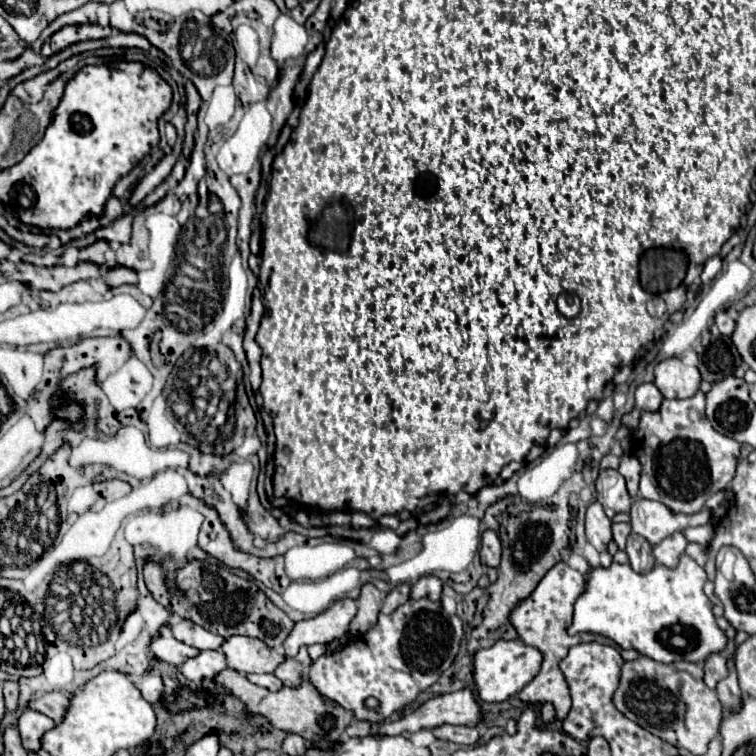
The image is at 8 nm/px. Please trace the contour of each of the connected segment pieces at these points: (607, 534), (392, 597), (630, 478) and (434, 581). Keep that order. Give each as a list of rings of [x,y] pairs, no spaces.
[[[593,502],[585,514],[585,530],[587,540],[595,546],[597,552],[605,552],[611,540],[611,520],[605,516],[599,502]]]
[[[399,584],[391,592],[385,594],[381,612],[393,612],[393,608],[405,604],[405,600],[409,600],[409,584]]]
[[[623,454],[619,472],[627,480],[627,490],[629,490],[629,496],[633,498],[637,494],[637,490],[639,490],[639,474],[641,474],[639,460],[633,454]]]
[[[423,576],[411,586],[411,598],[415,598],[415,600],[419,600],[419,598],[439,600],[441,586],[443,586],[443,582],[437,576]]]

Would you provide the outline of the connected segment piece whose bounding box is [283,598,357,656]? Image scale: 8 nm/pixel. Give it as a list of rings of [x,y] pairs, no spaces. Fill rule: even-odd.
[[[351,598],[333,602],[325,612],[315,618],[295,622],[291,634],[287,636],[283,648],[287,656],[295,656],[301,646],[311,644],[329,644],[331,640],[341,638],[349,630],[349,622],[357,614],[357,604]]]

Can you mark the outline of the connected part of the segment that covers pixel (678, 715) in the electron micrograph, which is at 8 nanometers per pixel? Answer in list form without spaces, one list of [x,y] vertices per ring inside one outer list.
[[[639,656],[633,662],[625,662],[613,702],[629,720],[641,724],[661,740],[689,750],[691,754],[707,752],[707,744],[717,736],[723,716],[723,706],[717,700],[717,694],[703,682],[701,664],[685,660],[661,664],[647,656]]]

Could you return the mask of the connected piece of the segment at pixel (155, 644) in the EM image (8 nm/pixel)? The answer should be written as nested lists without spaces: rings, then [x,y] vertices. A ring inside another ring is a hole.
[[[159,634],[157,638],[153,638],[151,646],[149,646],[151,654],[157,658],[157,660],[163,660],[163,662],[169,662],[169,664],[181,664],[185,662],[187,658],[193,658],[197,656],[197,648],[191,648],[187,644],[181,644],[179,640],[175,640],[173,636],[163,636]]]

